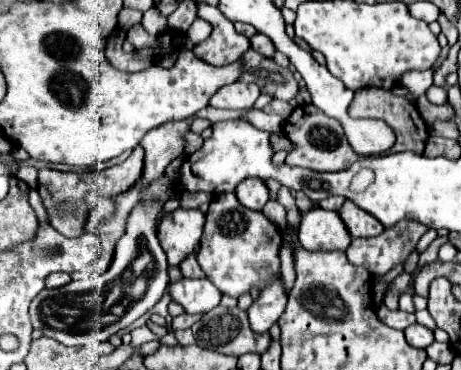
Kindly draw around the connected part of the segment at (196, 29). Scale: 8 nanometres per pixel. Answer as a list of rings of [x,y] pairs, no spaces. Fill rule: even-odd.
[[[196,18],[194,22],[192,22],[192,26],[188,28],[188,38],[194,42],[194,44],[200,44],[202,40],[206,40],[208,36],[210,36],[210,32],[212,32],[212,26],[206,22],[206,20],[202,20],[202,18]]]

